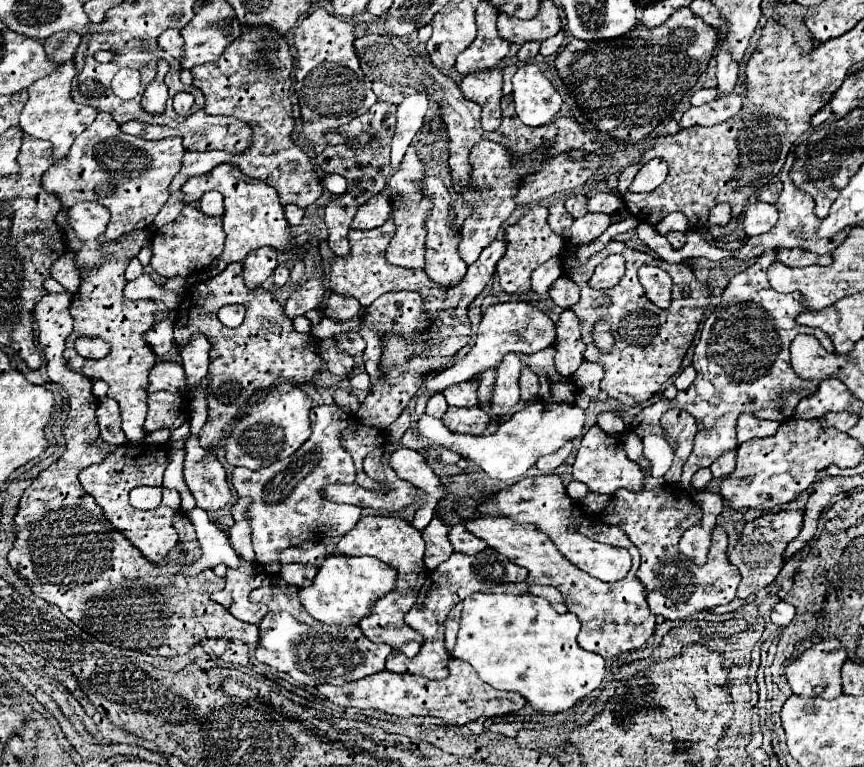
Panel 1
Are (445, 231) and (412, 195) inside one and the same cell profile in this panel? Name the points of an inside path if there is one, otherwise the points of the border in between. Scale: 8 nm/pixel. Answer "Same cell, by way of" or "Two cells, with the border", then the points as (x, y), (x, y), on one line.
Two cells, with the border (423, 269), (427, 235), (426, 223), (429, 222), (432, 210), (432, 202), (428, 199), (427, 195), (424, 195), (422, 187), (424, 177), (426, 176)

